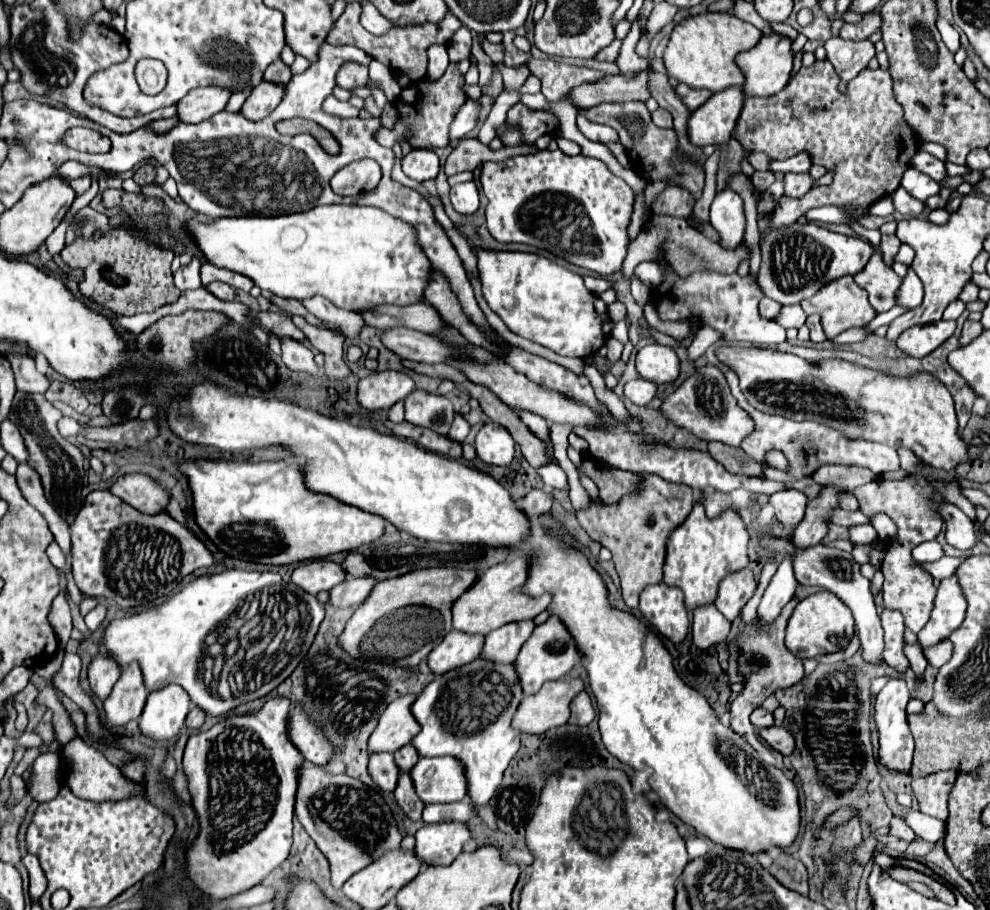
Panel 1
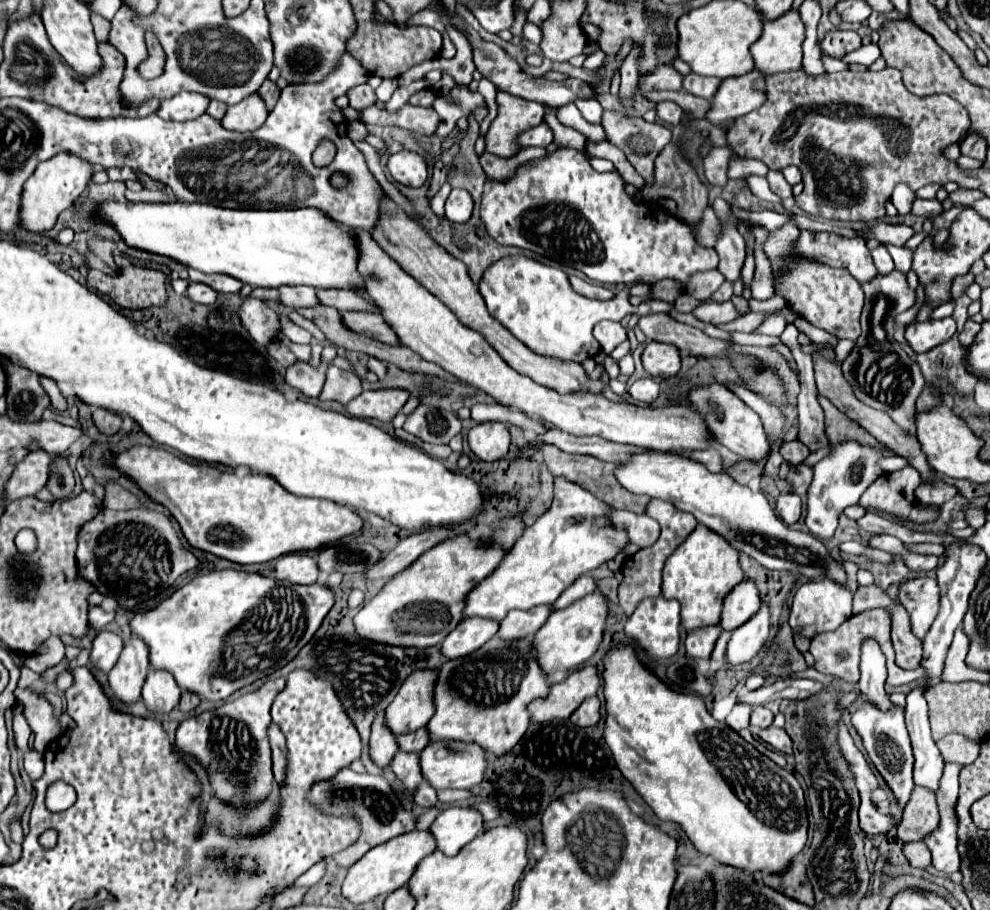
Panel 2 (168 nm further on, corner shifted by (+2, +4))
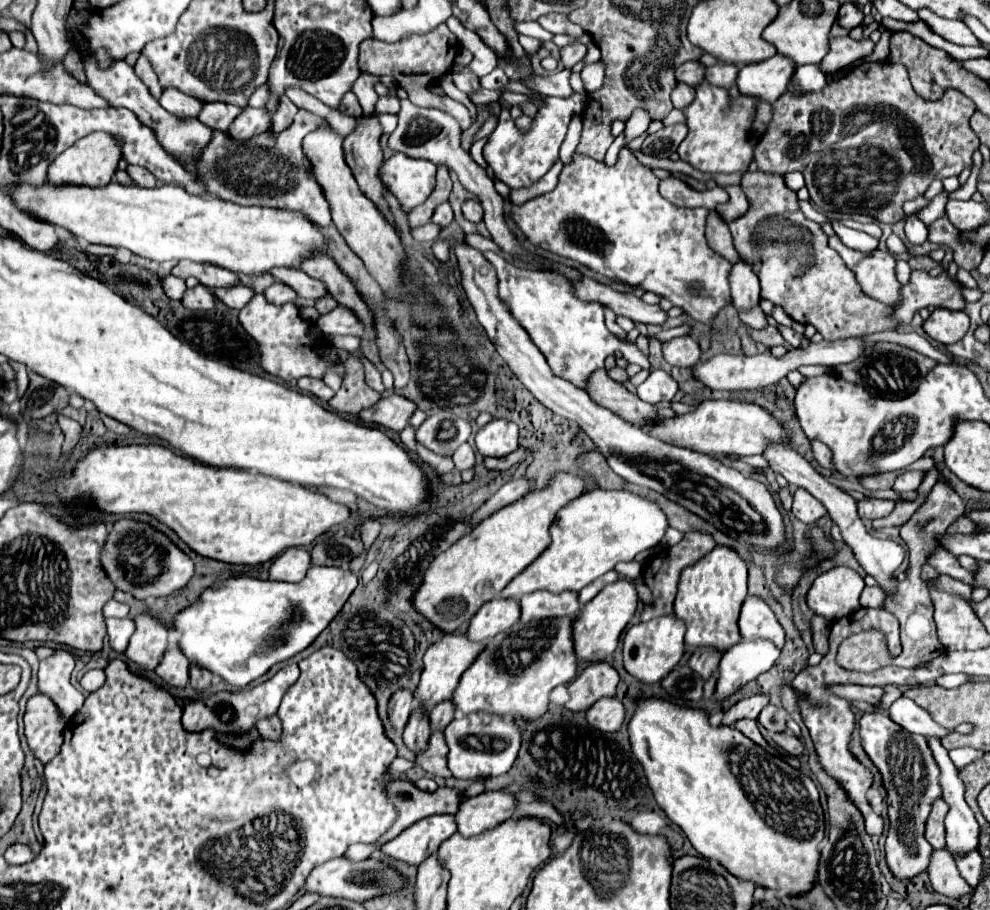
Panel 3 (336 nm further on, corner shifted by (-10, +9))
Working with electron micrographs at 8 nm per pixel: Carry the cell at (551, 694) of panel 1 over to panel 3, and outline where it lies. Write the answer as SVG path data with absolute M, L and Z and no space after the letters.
M594 662L568 684L570 700L564 704L568 710L588 710L596 700L616 696L618 672L606 662Z

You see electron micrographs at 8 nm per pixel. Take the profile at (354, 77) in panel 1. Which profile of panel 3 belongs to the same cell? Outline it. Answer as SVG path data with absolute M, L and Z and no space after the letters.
M380 96L380 100L376 102L376 112L390 112L390 114L398 114L400 110L400 98L396 96Z

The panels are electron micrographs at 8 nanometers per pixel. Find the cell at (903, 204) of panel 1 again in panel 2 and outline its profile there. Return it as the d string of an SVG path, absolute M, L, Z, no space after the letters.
M914 199L912 203L912 213L914 215L922 215L922 217L938 217L942 213L942 205L938 199Z

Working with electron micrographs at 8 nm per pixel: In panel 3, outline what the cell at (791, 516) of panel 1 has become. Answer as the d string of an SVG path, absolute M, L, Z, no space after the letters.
M798 488L794 494L794 504L792 504L792 514L804 522L804 524L814 524L826 514L826 508L820 504L820 500L812 498L810 492Z

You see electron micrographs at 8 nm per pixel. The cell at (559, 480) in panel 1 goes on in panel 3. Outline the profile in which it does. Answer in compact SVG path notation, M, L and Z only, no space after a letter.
M590 490L558 512L550 528L550 548L502 590L502 598L522 598L536 590L548 590L552 594L564 590L578 592L610 572L618 562L634 560L636 554L654 548L664 538L666 528L666 514L652 500L628 490Z

